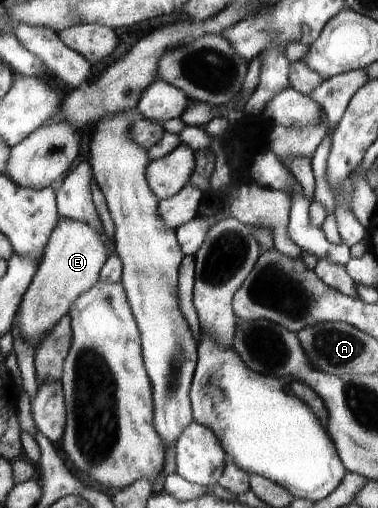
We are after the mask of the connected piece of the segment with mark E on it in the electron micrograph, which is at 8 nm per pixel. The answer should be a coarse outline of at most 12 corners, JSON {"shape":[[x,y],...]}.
{"shape":[[57,225],[16,325],[33,346],[97,285],[98,227]]}

